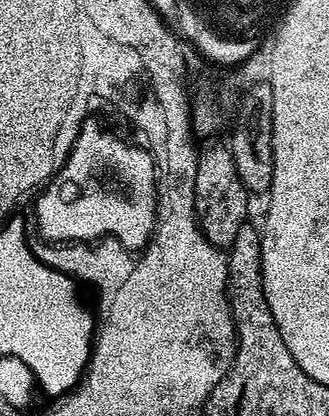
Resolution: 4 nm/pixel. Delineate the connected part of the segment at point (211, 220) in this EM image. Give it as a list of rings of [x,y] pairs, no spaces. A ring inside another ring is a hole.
[[[216,144],[213,148],[203,149],[198,158],[196,171],[196,225],[209,242],[221,250],[231,248],[238,230],[249,219],[248,199],[250,193],[244,187],[242,178],[238,178],[238,170],[234,170],[234,158],[231,147]]]

